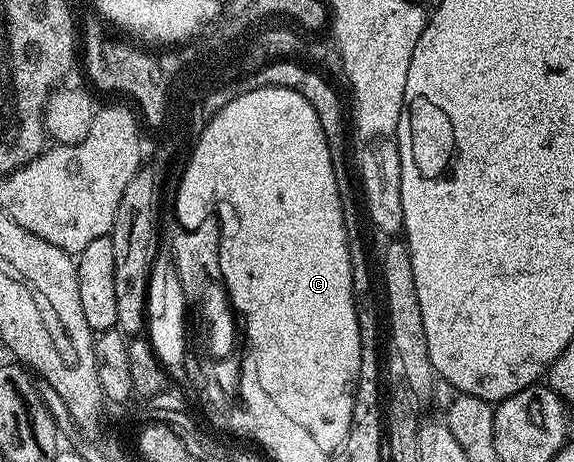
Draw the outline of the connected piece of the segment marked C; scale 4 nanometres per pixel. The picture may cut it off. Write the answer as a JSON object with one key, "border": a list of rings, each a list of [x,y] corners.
{"border":[[[268,86],[230,100],[230,104],[214,115],[202,132],[183,176],[185,183],[200,182],[198,192],[214,200],[216,218],[220,224],[219,277],[228,291],[233,311],[241,323],[244,321],[242,334],[252,334],[256,362],[260,362],[260,379],[264,381],[268,394],[280,402],[281,408],[288,410],[296,422],[304,422],[304,426],[316,434],[316,442],[320,442],[320,446],[336,446],[336,442],[344,438],[344,430],[348,430],[348,406],[352,406],[352,394],[356,393],[356,381],[360,379],[360,329],[356,319],[356,300],[352,297],[352,261],[348,251],[350,230],[344,224],[345,203],[340,202],[342,192],[336,183],[336,171],[332,167],[332,153],[322,132],[318,112],[314,112],[314,108],[310,108],[307,100],[296,90],[285,86]]]}

